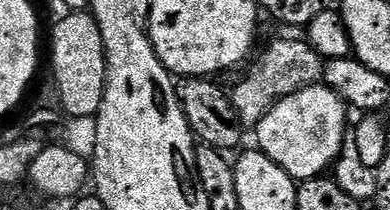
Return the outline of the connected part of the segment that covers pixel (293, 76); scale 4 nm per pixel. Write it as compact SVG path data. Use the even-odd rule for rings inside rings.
M305 38L278 39L258 60L256 59L249 64L250 72L247 70L243 74L240 85L232 91L238 119L246 129L257 128L260 120L284 97L305 87L322 83L324 60L315 47L311 47L306 42Z

